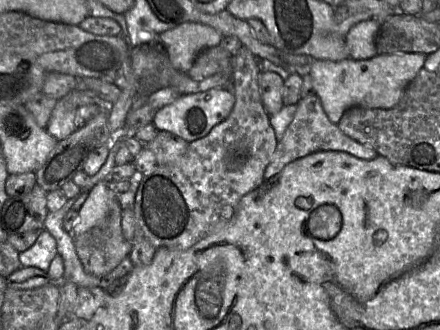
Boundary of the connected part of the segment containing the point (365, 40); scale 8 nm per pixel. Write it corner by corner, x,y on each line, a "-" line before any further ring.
370,18
354,25
344,40
348,47
350,57
353,59
369,59
376,56
376,37
380,21

